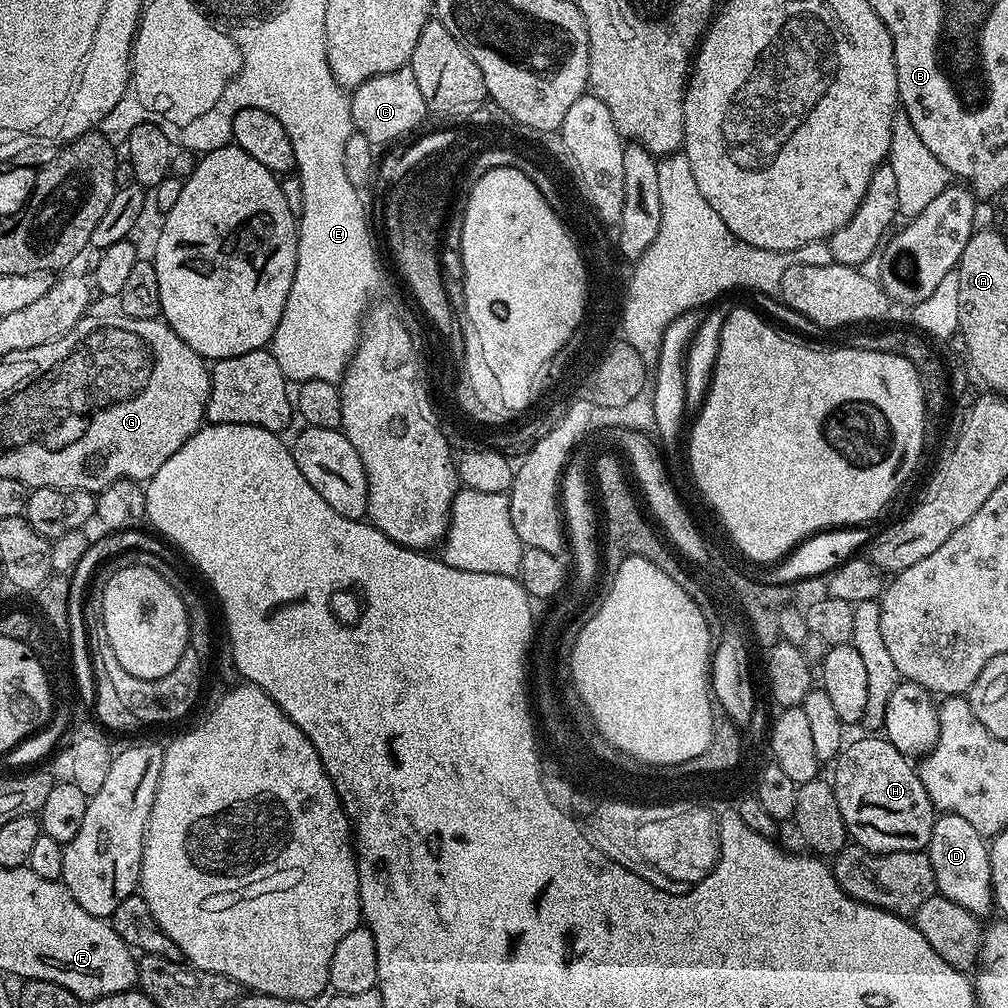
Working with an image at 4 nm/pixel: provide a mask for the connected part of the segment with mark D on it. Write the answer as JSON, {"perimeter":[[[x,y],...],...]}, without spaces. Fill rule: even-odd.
{"perimeter":[[[937,815],[926,849],[930,866],[934,870],[937,893],[950,898],[950,902],[962,906],[968,912],[973,912],[977,918],[984,918],[994,908],[988,849],[985,837],[980,836],[978,830],[966,822],[966,818]]]}

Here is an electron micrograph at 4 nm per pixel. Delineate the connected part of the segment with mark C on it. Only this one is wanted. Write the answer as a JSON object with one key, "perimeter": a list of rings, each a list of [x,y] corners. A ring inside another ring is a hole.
{"perimeter":[[[410,66],[370,77],[357,88],[351,89],[350,99],[353,129],[363,134],[373,146],[402,139],[407,132],[414,131],[423,122],[424,116],[429,115],[422,90],[418,90],[418,82]]]}

